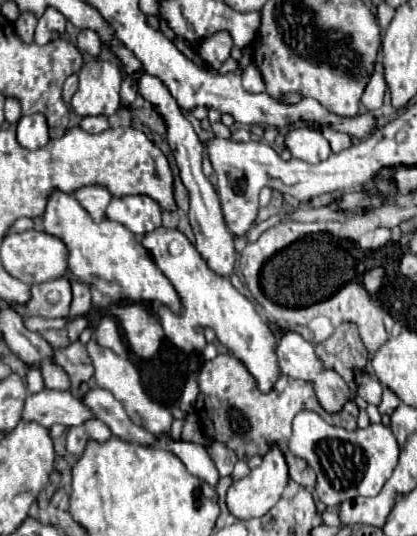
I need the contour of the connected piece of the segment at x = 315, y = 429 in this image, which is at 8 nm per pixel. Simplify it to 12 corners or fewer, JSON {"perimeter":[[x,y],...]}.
{"perimeter":[[300,412],[290,450],[334,508],[374,496],[398,464],[384,424],[344,430]]}

